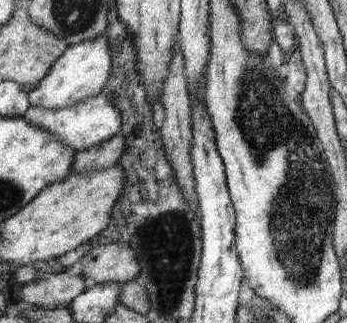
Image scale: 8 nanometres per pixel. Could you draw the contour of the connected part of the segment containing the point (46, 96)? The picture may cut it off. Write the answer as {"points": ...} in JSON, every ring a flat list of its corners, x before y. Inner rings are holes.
{"points":[[107,34,70,45,58,57,45,78,33,88,31,105,45,109,61,109,98,96,111,71,111,54]]}

